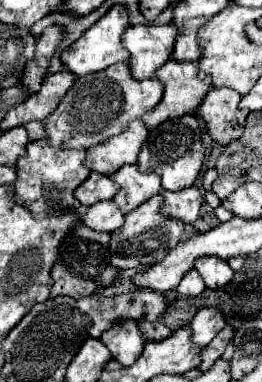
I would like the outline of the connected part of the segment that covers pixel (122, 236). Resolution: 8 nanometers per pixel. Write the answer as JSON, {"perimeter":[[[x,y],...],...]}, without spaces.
{"perimeter":[[[156,194],[142,206],[138,206],[134,212],[124,216],[124,224],[112,232],[112,242],[108,244],[108,250],[112,250],[112,268],[138,268],[138,266],[150,266],[154,262],[160,262],[170,250],[176,248],[176,244],[184,236],[184,224],[172,218],[166,218],[160,214],[162,198]]]}

